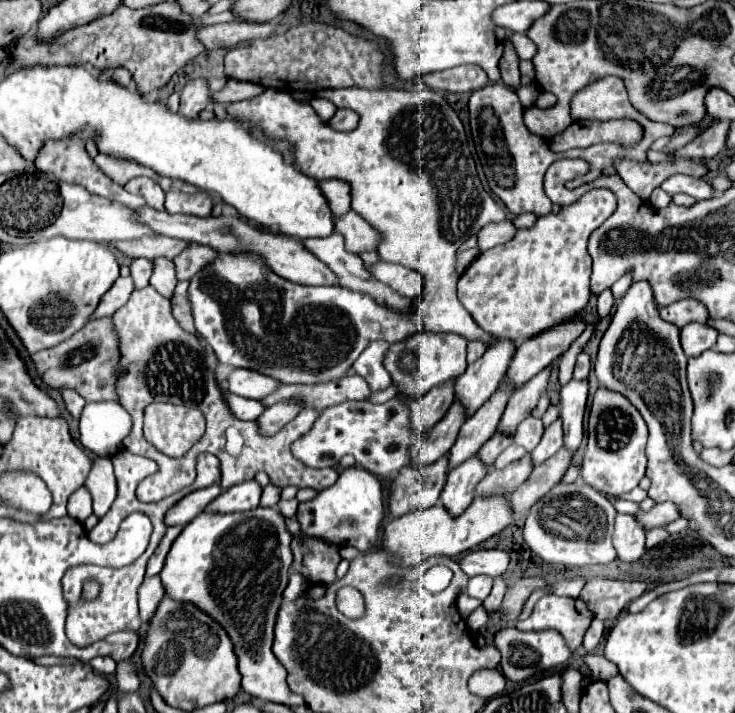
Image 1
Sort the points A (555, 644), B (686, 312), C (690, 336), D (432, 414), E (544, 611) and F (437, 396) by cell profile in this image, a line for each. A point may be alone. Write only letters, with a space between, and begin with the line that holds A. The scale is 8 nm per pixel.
A
B
C
D F
E

